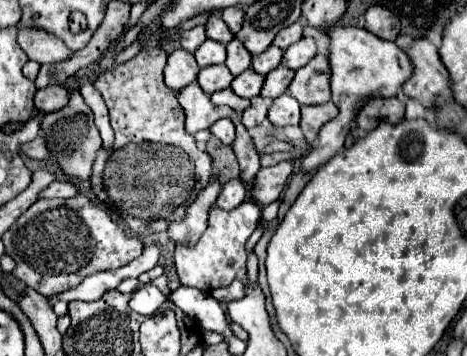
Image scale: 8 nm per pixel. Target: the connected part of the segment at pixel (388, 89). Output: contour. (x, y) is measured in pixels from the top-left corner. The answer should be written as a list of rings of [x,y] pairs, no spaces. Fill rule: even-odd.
[[[335,25],[327,29],[327,37],[329,37],[329,67],[331,67],[331,95],[333,95],[331,101],[339,107],[339,115],[333,121],[329,121],[325,127],[321,127],[319,147],[311,149],[311,153],[301,163],[301,171],[305,173],[317,169],[319,165],[329,161],[333,155],[337,155],[343,149],[349,125],[369,97],[375,95],[395,97],[397,89],[405,83],[405,79],[409,79],[413,71],[405,51],[401,51],[393,41],[385,41],[363,27]]]

